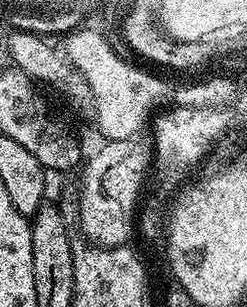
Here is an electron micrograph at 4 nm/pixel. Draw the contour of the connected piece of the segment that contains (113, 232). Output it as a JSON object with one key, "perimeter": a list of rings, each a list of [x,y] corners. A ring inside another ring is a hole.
{"perimeter":[[[144,138],[104,140],[101,148],[89,160],[87,157],[79,169],[78,225],[84,231],[81,232],[83,239],[99,247],[125,247],[132,236],[132,227],[137,227],[140,191],[154,168],[153,145],[140,139]]]}

